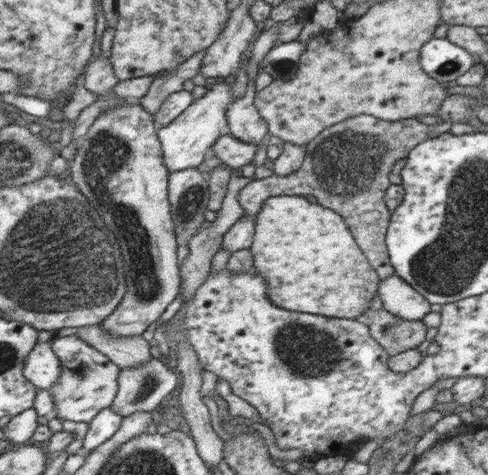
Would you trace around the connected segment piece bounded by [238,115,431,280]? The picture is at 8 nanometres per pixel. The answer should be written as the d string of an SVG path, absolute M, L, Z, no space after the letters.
M359 115L333 124L306 146L305 158L297 172L288 176L274 173L266 178L252 179L240 190L238 202L243 216L255 218L264 201L272 196L315 196L317 204L332 208L344 216L358 242L366 240L362 252L368 256L379 278L384 280L395 274L386 248L386 232L392 216L384 200L386 190L391 185L388 176L396 160L406 159L418 144L428 140L430 130L431 126L416 118L389 122L369 115Z

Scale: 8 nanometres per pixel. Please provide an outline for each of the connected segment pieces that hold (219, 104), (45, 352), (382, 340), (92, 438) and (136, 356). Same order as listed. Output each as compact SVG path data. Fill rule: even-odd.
M220 80L214 86L210 86L207 94L199 100L194 100L191 106L188 106L176 119L168 123L166 126L159 127L157 136L161 145L164 166L169 172L186 170L186 168L197 168L209 155L211 147L216 143L220 136L229 134L228 122L226 121L226 110L230 104L233 104L238 98L232 95L228 80Z
M37 342L24 361L23 374L38 389L49 389L62 374L60 360L50 342Z
M373 306L363 315L372 320L369 331L390 357L413 350L426 340L427 327L422 319L402 319L384 308L375 310Z
M112 407L100 409L98 414L89 422L82 452L85 454L92 452L104 444L106 440L110 440L110 437L120 428L122 420L123 416L114 412Z
M101 324L80 327L75 335L121 369L146 363L152 358L149 342L141 335L125 337L112 335Z

